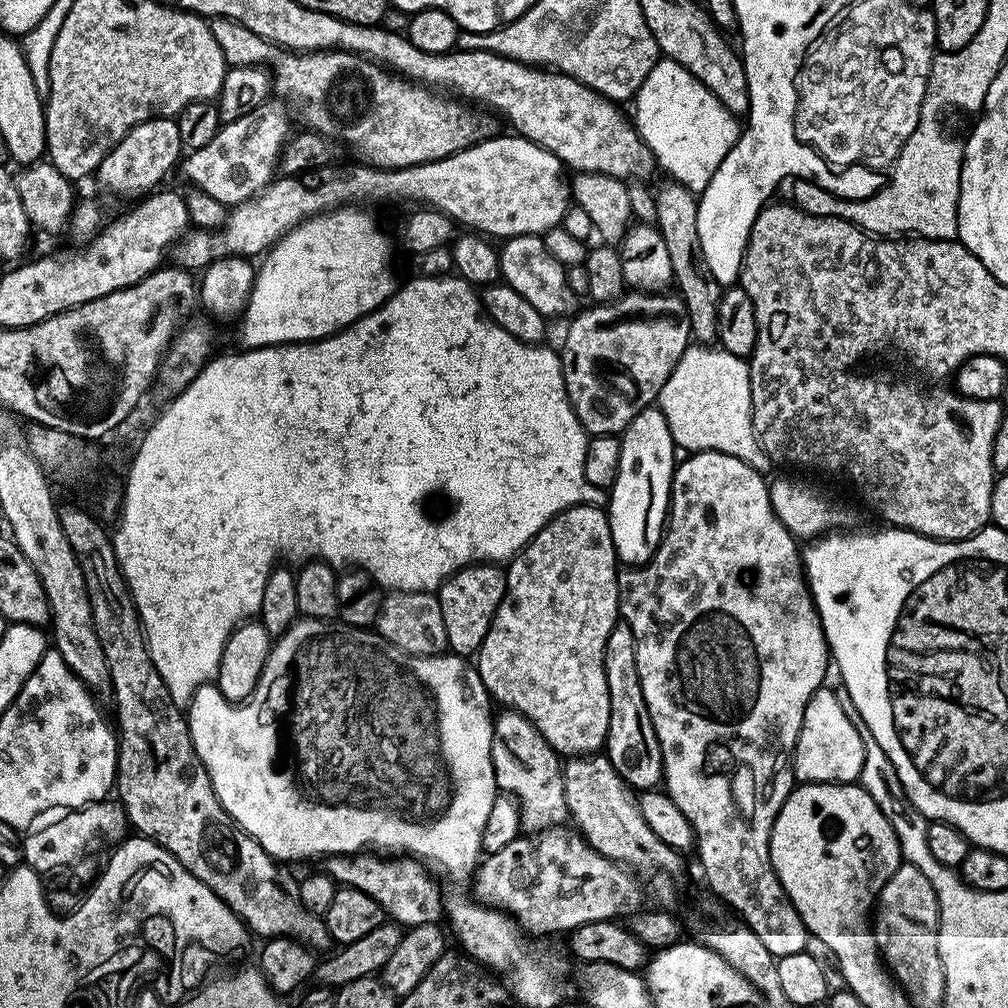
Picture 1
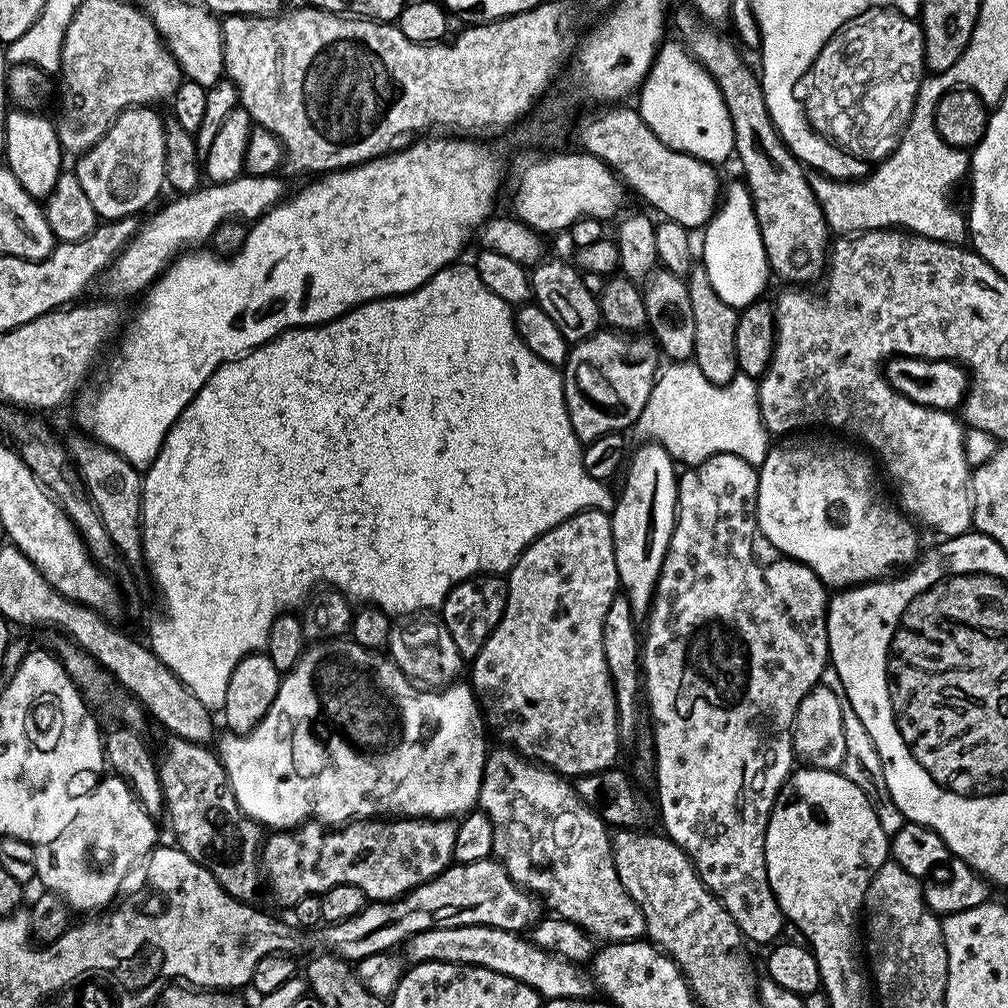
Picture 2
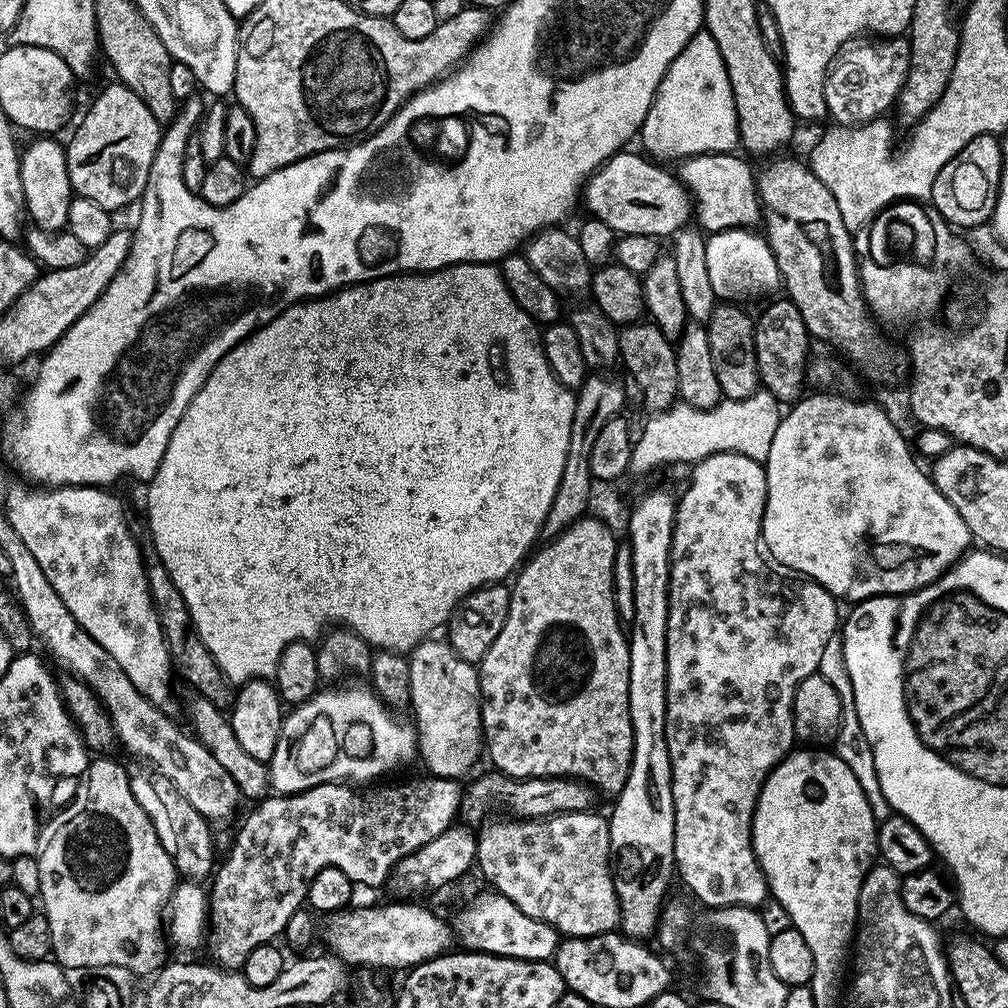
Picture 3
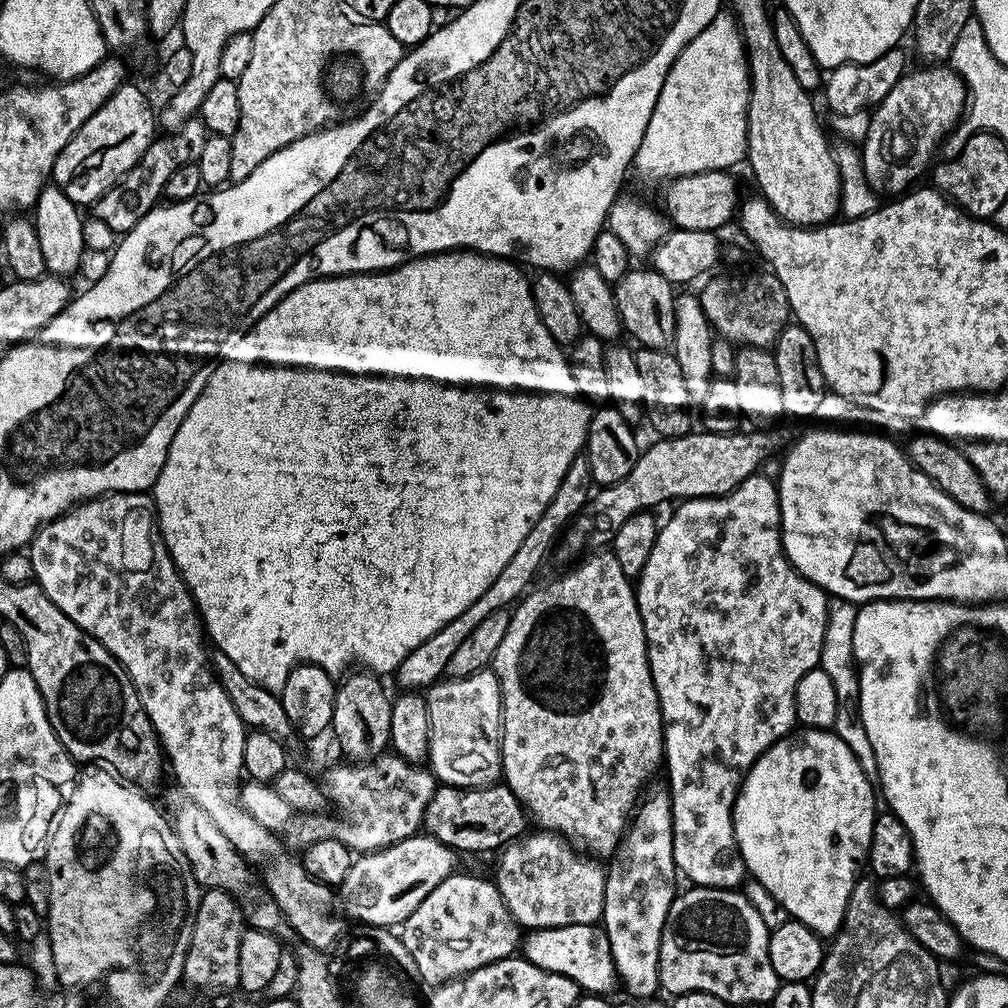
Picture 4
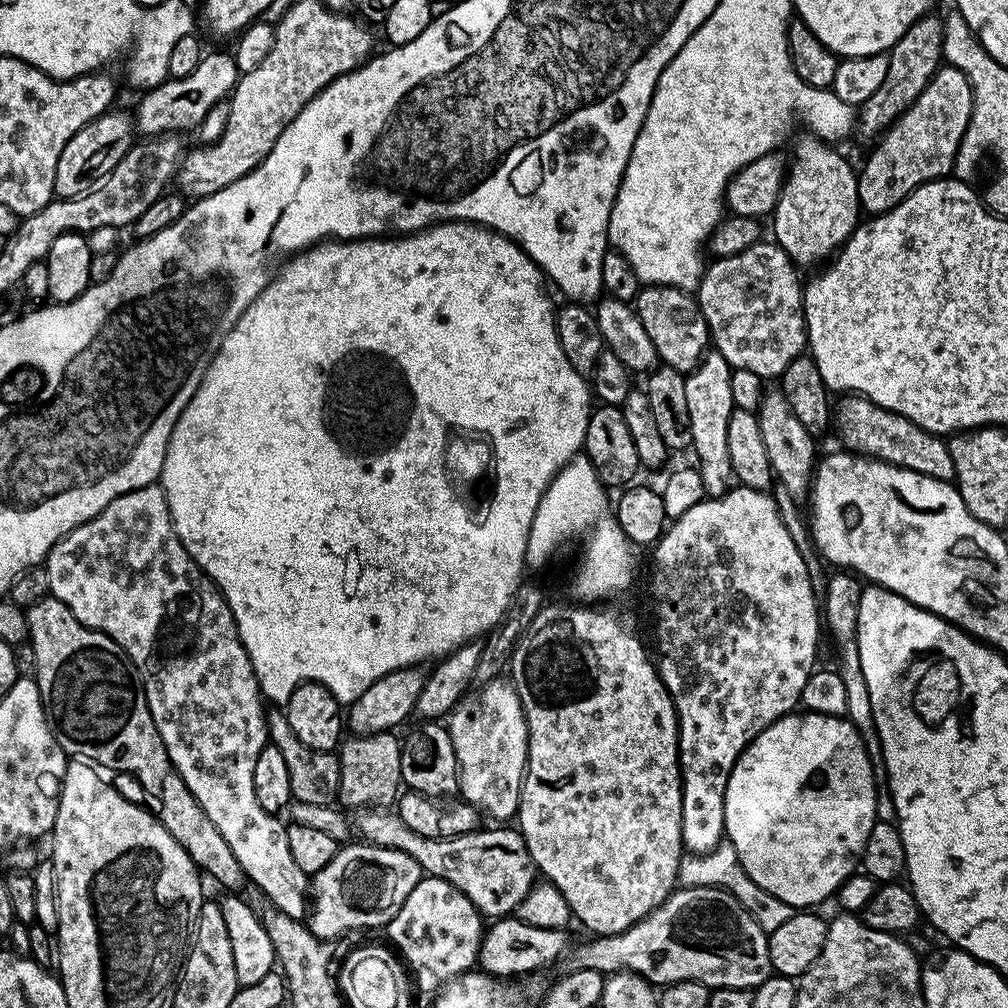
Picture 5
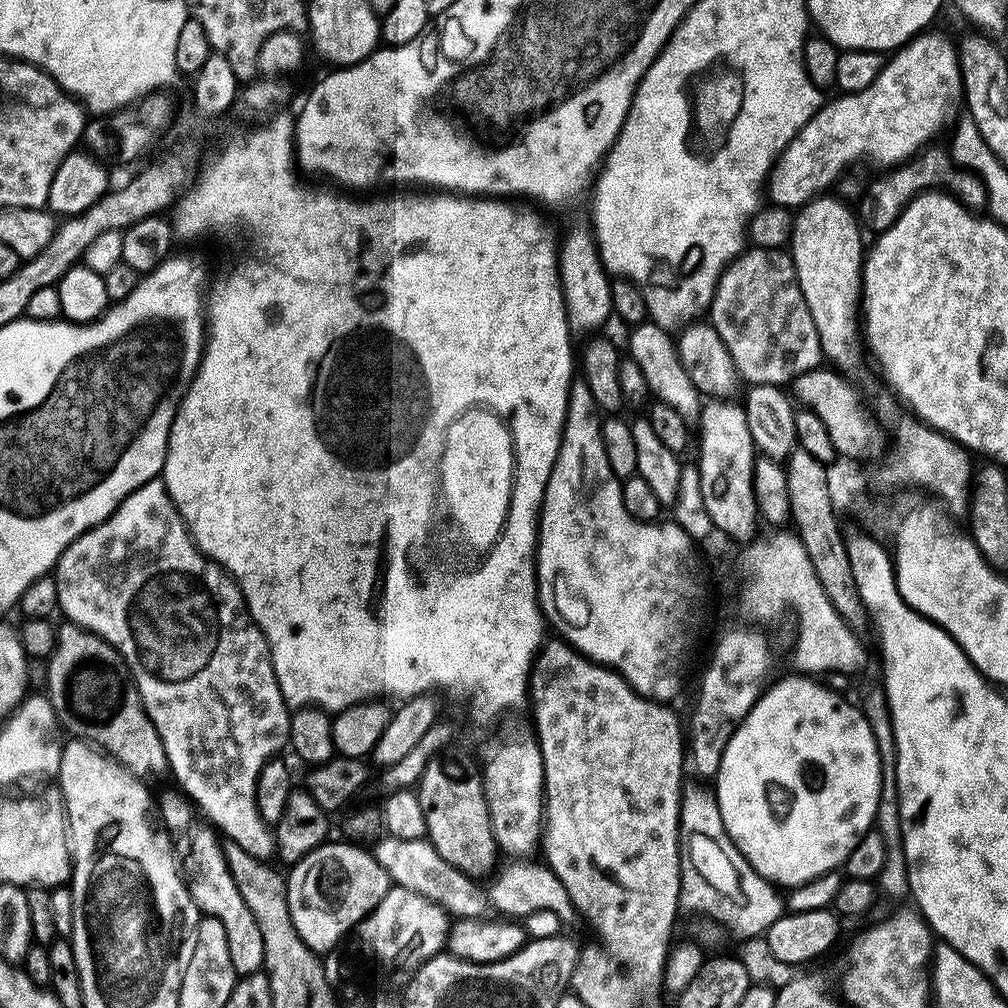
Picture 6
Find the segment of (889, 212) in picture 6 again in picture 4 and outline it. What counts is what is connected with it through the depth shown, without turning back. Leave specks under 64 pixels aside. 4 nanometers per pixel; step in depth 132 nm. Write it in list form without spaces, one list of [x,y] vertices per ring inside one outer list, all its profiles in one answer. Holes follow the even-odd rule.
[[[920,67],[924,68],[905,71],[890,94],[875,105],[870,130],[862,141],[865,177],[873,191],[884,198],[907,193],[915,180],[933,167],[948,133],[959,125],[970,100],[964,81],[951,67]]]

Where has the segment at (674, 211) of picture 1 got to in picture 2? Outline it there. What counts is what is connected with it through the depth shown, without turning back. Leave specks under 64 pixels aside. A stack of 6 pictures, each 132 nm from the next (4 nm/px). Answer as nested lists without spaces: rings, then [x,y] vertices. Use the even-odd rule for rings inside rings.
[[[702,266],[693,267],[686,279],[690,290],[690,307],[694,310],[694,362],[698,370],[710,378],[710,382],[729,384],[738,375],[738,358],[734,350],[734,334],[738,328],[737,309],[726,306],[726,302],[714,294],[714,286],[710,286]]]

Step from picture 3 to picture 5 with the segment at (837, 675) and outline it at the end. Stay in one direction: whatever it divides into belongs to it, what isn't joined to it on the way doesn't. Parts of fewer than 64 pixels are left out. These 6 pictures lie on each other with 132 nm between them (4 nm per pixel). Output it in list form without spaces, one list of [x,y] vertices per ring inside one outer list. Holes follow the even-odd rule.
[[[844,570],[829,575],[825,583],[825,591],[822,596],[822,616],[837,644],[836,652],[840,655],[838,671],[842,683],[846,686],[846,702],[848,703],[847,719],[858,730],[862,742],[866,746],[868,755],[873,758],[882,757],[882,742],[878,738],[878,726],[874,726],[874,710],[870,706],[870,690],[866,690],[866,678],[862,674],[862,662],[858,658],[857,646],[857,620],[858,606],[861,602],[863,583],[851,573]]]

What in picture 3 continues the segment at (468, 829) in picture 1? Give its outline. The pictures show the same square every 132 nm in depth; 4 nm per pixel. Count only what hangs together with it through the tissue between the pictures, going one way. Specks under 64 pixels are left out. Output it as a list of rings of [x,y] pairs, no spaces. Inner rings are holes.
[[[332,686],[329,692],[317,691],[305,704],[295,705],[285,715],[280,726],[278,746],[270,761],[270,784],[277,793],[291,794],[305,792],[319,784],[339,784],[341,782],[376,782],[387,772],[408,764],[418,756],[418,733],[411,723],[403,724],[391,716],[389,705],[385,704],[371,687],[340,688]]]

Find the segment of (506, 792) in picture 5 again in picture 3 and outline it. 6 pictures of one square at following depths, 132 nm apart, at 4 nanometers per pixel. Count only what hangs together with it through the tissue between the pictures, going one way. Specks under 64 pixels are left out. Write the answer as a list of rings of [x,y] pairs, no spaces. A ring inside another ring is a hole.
[[[429,638],[410,653],[410,712],[416,715],[418,756],[429,773],[464,778],[482,756],[484,727],[480,725],[480,674],[477,665],[458,658],[443,639]]]

